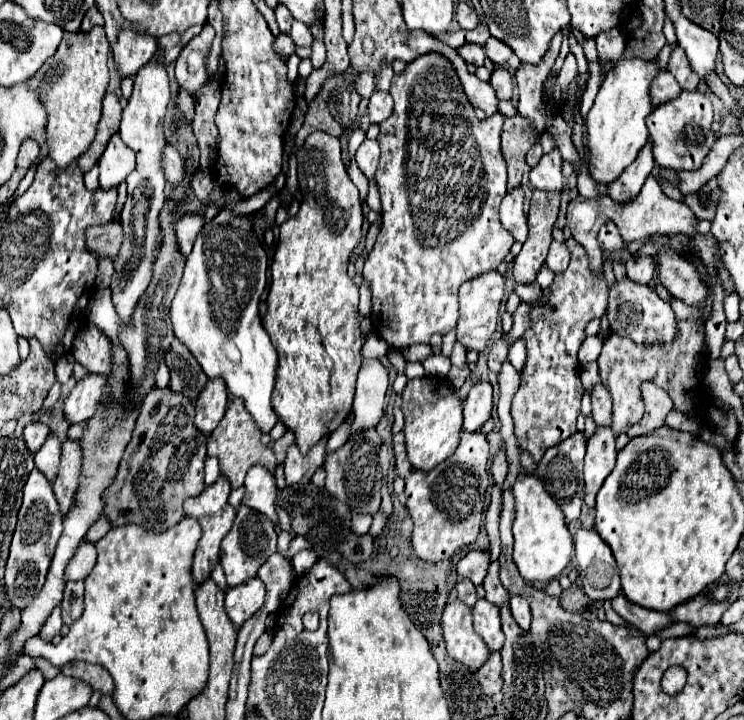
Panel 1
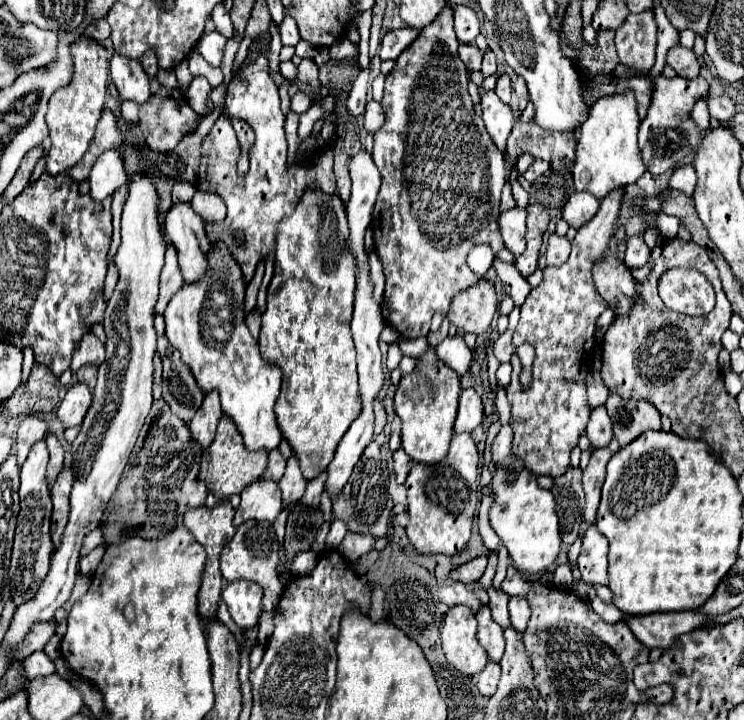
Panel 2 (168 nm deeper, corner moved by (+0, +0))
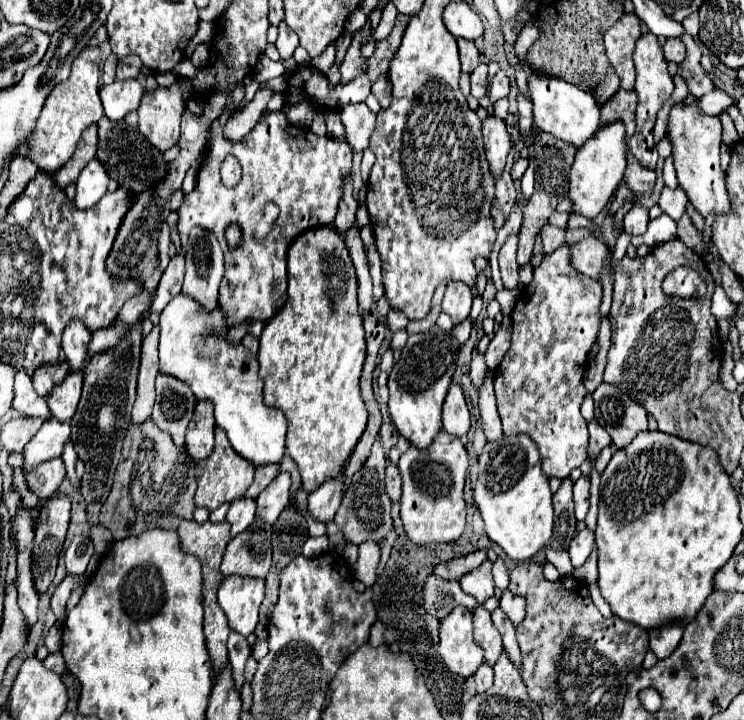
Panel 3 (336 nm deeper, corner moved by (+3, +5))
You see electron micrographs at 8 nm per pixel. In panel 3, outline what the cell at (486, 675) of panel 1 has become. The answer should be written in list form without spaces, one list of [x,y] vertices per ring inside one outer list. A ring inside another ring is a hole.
[[[483,663],[473,675],[473,679],[477,683],[477,693],[485,693],[493,685],[493,669],[487,663]]]

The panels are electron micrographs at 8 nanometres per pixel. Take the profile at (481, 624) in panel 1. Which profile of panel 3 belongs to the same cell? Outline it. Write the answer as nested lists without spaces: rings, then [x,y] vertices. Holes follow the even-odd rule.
[[[477,607],[473,613],[473,621],[475,621],[475,641],[485,651],[485,663],[493,667],[503,651],[503,645],[499,641],[499,633],[495,633],[495,627],[491,623],[491,613],[485,607]]]

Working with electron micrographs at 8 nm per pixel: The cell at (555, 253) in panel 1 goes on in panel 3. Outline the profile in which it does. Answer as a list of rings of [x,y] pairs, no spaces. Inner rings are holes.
[[[547,223],[547,225],[541,229],[541,239],[543,239],[545,253],[551,253],[551,251],[555,251],[557,247],[561,247],[561,245],[565,243],[565,231]]]

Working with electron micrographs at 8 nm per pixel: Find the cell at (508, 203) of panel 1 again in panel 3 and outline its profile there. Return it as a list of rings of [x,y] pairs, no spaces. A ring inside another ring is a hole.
[[[509,235],[509,239],[499,251],[499,267],[501,267],[501,279],[503,279],[505,289],[517,287],[519,265],[515,261],[515,253],[517,253],[517,235]]]

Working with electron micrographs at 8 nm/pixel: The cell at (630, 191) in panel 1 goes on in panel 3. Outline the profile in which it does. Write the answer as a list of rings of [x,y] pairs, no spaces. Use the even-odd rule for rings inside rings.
[[[563,245],[545,255],[543,263],[533,273],[533,281],[523,287],[511,313],[511,347],[495,373],[497,411],[505,435],[527,433],[529,437],[533,437],[543,457],[545,475],[557,479],[565,479],[587,459],[587,421],[581,417],[579,407],[583,403],[583,397],[587,395],[583,387],[583,375],[587,369],[587,353],[599,333],[599,305],[603,297],[599,281],[583,277],[583,273],[571,269],[571,263],[567,263],[567,247],[569,245]]]

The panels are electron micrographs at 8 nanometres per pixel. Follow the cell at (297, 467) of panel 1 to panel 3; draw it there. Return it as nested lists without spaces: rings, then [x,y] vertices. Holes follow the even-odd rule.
[[[279,473],[275,481],[255,499],[257,517],[261,517],[267,523],[273,523],[279,517],[279,513],[289,505],[289,487],[291,487],[289,473]]]

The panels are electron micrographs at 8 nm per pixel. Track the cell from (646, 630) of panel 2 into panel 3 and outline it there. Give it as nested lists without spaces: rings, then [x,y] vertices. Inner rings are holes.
[[[667,625],[663,629],[649,631],[651,651],[655,653],[657,659],[665,659],[677,649],[681,637],[683,637],[683,627],[679,627],[679,625]]]

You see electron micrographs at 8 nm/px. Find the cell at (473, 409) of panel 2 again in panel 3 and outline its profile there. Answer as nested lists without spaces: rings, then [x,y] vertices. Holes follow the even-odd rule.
[[[453,383],[443,403],[443,431],[455,437],[463,437],[467,435],[469,425],[471,425],[471,415],[465,405],[463,391],[457,383]]]

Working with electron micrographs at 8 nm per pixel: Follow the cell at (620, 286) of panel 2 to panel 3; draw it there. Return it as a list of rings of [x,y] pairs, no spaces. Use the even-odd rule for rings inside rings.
[[[585,237],[577,243],[573,243],[569,249],[571,265],[575,269],[579,269],[579,273],[589,275],[591,279],[601,277],[605,255],[607,255],[607,245],[595,237]]]

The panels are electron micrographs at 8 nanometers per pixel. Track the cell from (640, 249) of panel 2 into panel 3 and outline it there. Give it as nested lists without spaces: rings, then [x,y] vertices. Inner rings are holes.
[[[635,203],[631,207],[631,211],[625,215],[625,233],[627,235],[643,235],[645,229],[647,229],[647,223],[649,223],[649,211]]]

